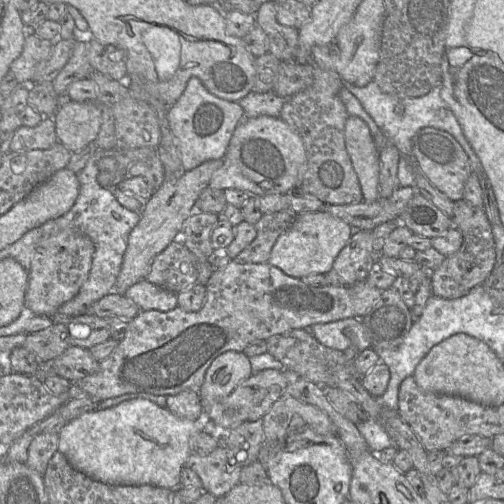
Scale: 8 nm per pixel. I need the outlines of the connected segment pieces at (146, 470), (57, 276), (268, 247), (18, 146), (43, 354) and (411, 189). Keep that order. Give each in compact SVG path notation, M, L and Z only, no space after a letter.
M135 398L121 402L111 408L93 410L82 414L67 423L60 431L60 451L78 472L89 478L108 485L141 486L152 485L176 490L181 486L181 471L188 457L191 455L189 439L192 435L204 432L206 417L202 409L202 420L188 420L179 418L167 408L161 408L154 402Z
M73 229L63 230L43 240L36 248L31 261L25 295L25 306L37 315L55 316L58 309L63 304L70 301L79 292L82 284L87 280L94 252L95 246L92 240L87 235Z
M292 209L262 214L255 225L255 239L242 250L236 260L241 263L266 263L276 240L291 226L297 216Z
M44 117L34 127L21 125L15 130L5 148L12 152L44 150L52 147L57 140L53 117Z
M54 321L43 330L29 333L21 346L36 354L42 363L50 363L70 347L66 324L66 321Z
M415 185L398 187L388 198L378 198L372 202L363 200L354 204L326 204L322 210L351 227L372 231L381 223L399 222L400 215L416 191L418 190Z

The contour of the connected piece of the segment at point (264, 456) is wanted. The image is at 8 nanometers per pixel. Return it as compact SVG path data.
M283 395L274 402L269 411L262 417L262 421L264 440L257 460L265 470L268 469L269 461L284 447L286 440L290 436L306 429L310 429L321 435L335 434L335 427L324 411L289 395Z

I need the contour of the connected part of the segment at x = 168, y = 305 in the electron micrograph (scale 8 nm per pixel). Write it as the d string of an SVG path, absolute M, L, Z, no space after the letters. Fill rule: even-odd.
M142 279L132 285L125 296L134 301L141 311L170 311L178 306L178 295L161 288L147 279Z

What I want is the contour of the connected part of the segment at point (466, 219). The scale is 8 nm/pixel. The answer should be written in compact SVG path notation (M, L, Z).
M466 200L454 201L452 214L453 227L459 229L463 236L460 249L446 256L442 264L430 273L432 294L444 299L457 299L468 294L481 285L495 267L496 251L491 225L483 207L476 207Z

